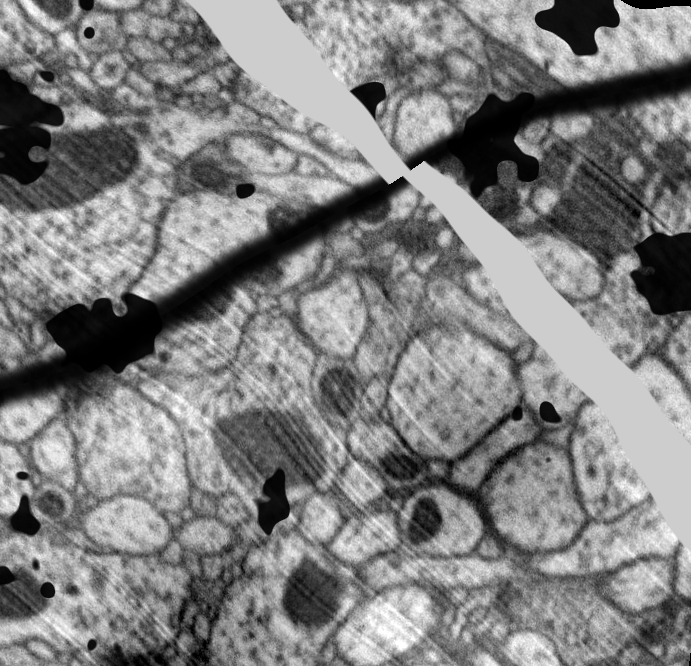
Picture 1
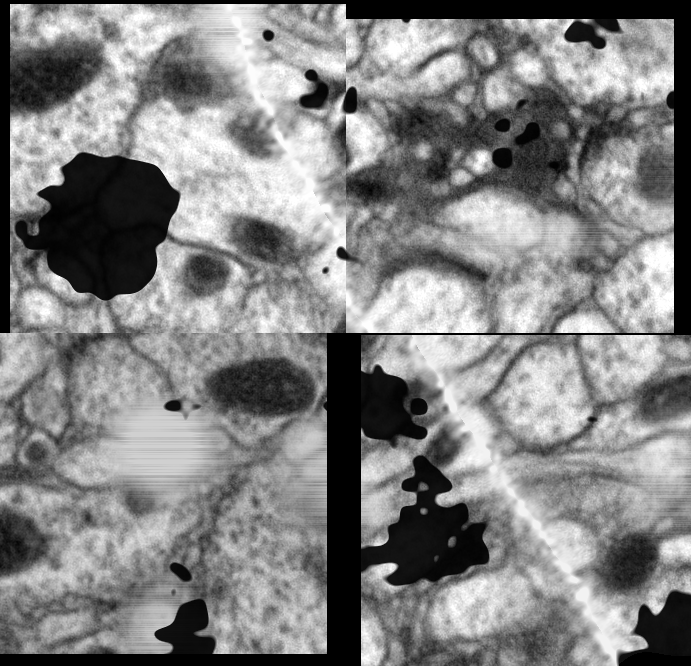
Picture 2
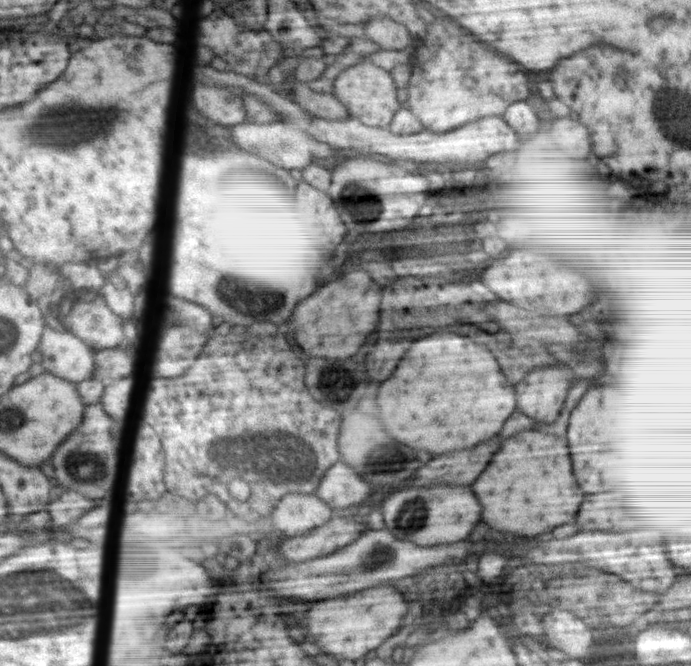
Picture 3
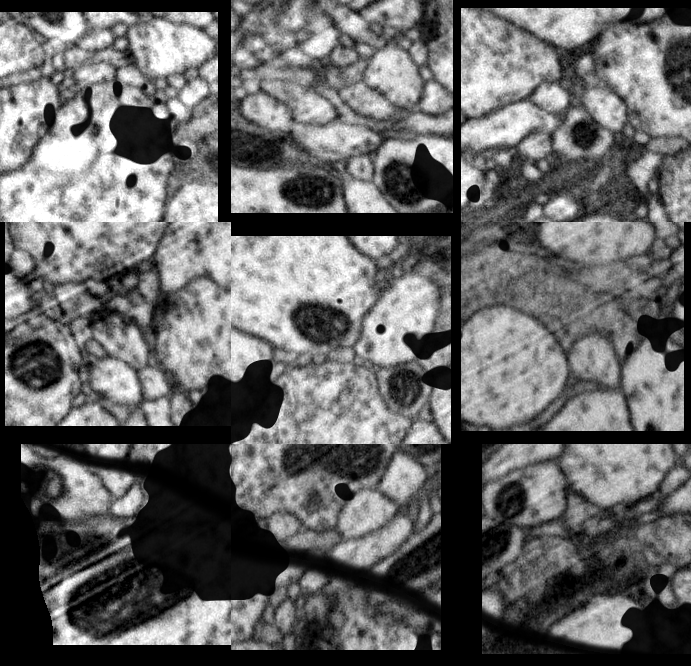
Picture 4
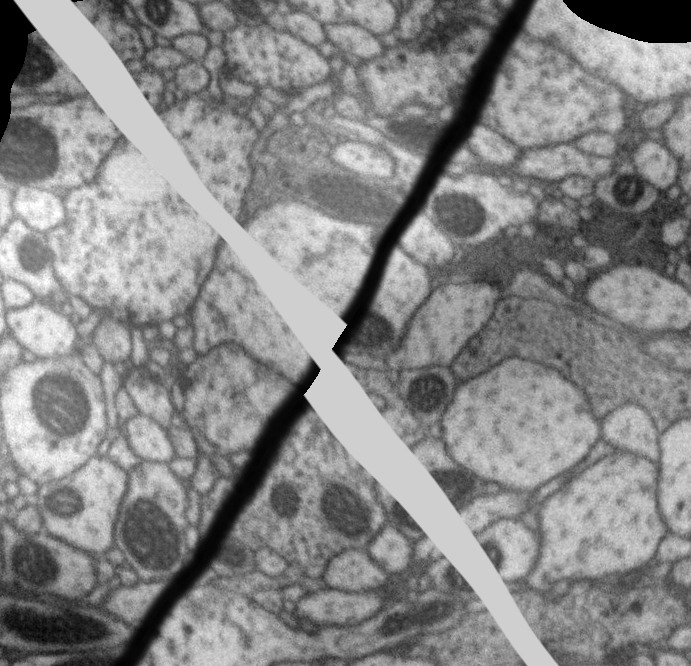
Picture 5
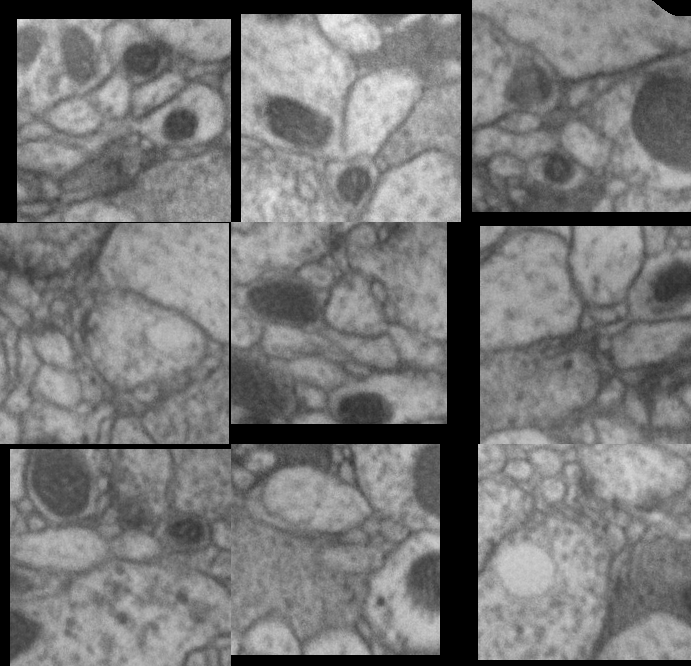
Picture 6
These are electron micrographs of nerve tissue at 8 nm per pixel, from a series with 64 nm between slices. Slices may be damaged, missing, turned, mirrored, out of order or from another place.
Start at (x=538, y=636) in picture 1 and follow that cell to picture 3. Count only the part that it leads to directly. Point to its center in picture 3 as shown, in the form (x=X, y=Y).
(x=564, y=632)

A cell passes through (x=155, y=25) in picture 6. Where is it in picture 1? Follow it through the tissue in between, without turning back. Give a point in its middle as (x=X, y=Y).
(x=446, y=390)

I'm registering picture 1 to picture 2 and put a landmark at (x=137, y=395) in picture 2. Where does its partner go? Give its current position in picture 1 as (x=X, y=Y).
(x=150, y=447)

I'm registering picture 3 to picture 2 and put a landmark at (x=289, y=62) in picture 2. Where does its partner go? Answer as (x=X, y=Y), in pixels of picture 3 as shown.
(x=283, y=130)

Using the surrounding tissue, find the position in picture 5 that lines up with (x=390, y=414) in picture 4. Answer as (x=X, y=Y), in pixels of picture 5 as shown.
(x=404, y=421)

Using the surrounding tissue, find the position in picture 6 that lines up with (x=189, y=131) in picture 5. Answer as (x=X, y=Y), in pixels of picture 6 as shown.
(x=551, y=541)

